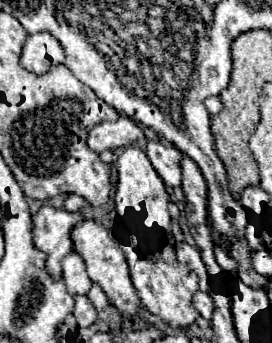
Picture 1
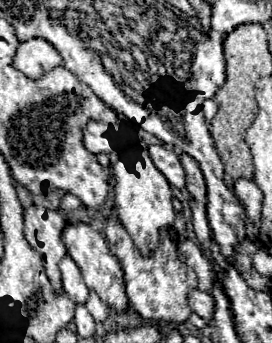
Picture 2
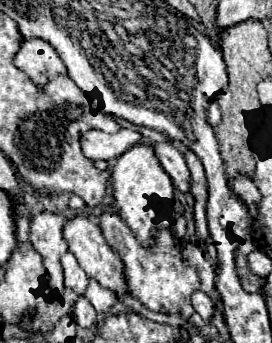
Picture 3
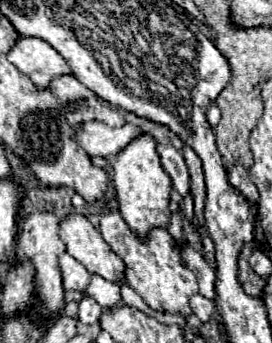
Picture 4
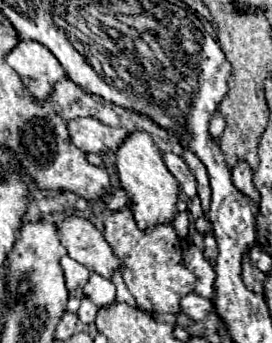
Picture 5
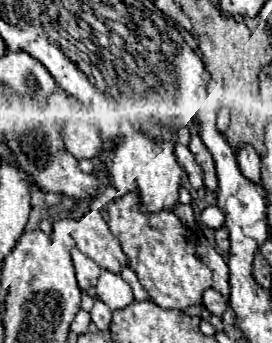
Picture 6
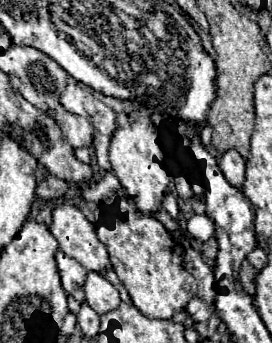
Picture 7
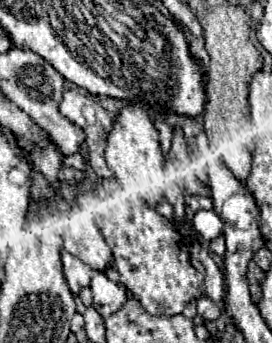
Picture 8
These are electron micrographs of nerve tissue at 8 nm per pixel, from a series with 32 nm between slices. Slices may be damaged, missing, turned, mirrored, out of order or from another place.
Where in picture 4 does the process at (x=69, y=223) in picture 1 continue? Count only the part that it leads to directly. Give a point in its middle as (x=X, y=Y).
(x=40, y=238)

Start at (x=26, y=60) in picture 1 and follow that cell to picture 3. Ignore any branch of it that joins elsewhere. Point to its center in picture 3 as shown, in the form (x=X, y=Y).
(x=38, y=59)

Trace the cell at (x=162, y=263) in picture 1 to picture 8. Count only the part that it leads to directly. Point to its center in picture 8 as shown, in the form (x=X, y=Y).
(x=154, y=259)

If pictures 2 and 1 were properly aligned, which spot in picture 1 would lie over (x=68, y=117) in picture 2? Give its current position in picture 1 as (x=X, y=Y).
(x=70, y=122)

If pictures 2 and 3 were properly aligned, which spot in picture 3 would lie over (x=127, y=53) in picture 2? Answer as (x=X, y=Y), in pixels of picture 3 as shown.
(x=128, y=60)

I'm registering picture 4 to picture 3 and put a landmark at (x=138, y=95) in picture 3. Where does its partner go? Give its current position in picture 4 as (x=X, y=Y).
(x=141, y=88)

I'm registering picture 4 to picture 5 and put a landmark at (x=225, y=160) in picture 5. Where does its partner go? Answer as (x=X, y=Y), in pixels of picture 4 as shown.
(x=220, y=154)

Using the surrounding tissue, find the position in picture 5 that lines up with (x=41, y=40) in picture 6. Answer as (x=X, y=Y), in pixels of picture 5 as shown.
(x=51, y=32)

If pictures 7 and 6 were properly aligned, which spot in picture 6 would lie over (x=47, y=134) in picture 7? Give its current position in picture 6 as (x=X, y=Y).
(x=44, y=146)

